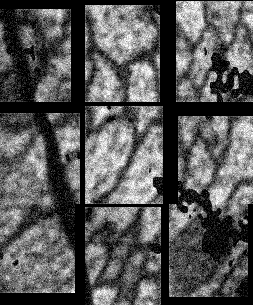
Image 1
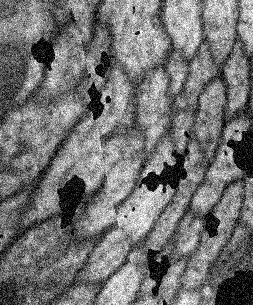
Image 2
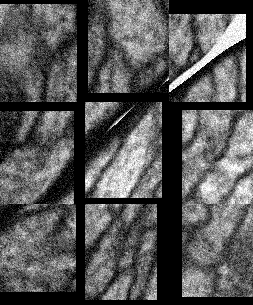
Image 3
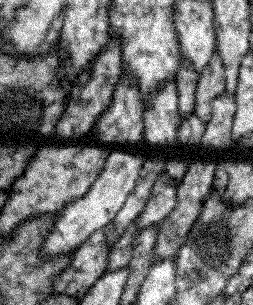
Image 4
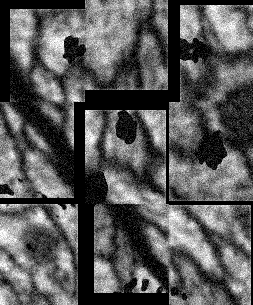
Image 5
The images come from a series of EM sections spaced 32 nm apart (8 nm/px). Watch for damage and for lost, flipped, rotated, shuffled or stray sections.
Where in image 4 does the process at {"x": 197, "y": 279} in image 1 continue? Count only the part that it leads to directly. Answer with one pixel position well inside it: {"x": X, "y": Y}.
{"x": 215, "y": 245}

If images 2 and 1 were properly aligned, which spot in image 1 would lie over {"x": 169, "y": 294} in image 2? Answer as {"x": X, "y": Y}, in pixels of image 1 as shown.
{"x": 127, "y": 286}

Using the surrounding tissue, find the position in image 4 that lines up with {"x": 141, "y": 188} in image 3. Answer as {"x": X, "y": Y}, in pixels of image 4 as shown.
{"x": 140, "y": 187}

